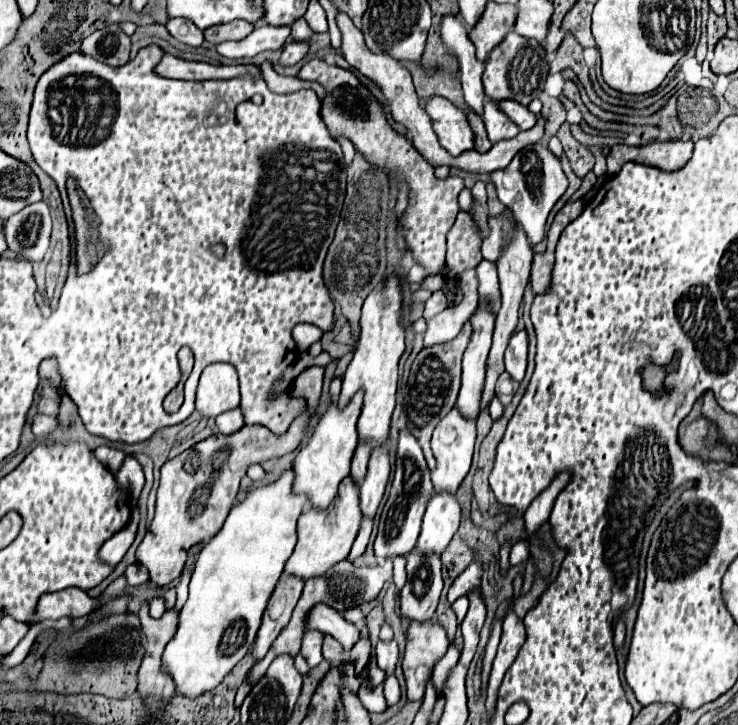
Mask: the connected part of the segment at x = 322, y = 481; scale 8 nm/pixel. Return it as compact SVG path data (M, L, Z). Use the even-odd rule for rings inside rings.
M356 392L356 396L350 400L350 404L342 410L338 408L336 402L332 402L330 408L320 416L308 444L302 446L302 450L298 452L298 456L294 460L294 474L296 474L294 492L306 494L310 498L312 506L326 508L334 500L342 478L346 478L350 474L350 460L352 460L354 448L358 444L356 422L360 416L360 408L362 408L362 392Z

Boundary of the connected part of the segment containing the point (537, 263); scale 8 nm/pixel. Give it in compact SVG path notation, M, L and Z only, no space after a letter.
M548 248L544 254L534 256L534 262L532 262L532 290L534 290L534 294L548 292L550 270L554 264L554 250L556 248Z

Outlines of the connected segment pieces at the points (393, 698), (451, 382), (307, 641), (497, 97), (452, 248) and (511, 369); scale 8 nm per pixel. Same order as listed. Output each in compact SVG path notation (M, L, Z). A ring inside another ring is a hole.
M388 676L383 682L383 693L386 694L388 704L396 704L401 698L400 685L397 678Z
M470 322L464 324L462 332L446 342L446 344L438 344L438 346L432 346L432 348L424 348L414 364L412 364L412 370L410 370L410 378L408 378L408 400L406 400L406 426L410 430L410 434L418 440L418 444L422 446L424 450L424 456L426 456L426 462L428 462L428 468L432 470L436 460L432 456L432 450L430 450L430 436L432 436L432 430L436 428L436 424L454 408L456 404L456 398L458 398L458 390L460 390L460 362L462 362L462 354L468 346L468 340L470 340L470 334L472 334L472 328L470 328Z
M306 630L306 634L304 634L300 654L308 660L310 668L314 668L314 666L318 666L322 662L322 640L324 640L322 632Z
M508 32L504 42L486 60L482 82L484 82L484 92L492 102L514 100L522 106L528 106L544 90L546 76L548 76L548 62L540 42L518 36L516 32Z
M460 212L456 224L448 234L448 280L456 280L464 268L474 268L480 264L480 236L468 212Z
M524 330L514 332L510 336L510 344L506 348L506 372L512 380L520 382L526 372L526 354L528 354L528 334Z

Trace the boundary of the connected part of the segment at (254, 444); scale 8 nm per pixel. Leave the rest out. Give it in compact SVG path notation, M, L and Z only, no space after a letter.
M312 366L292 382L290 388L292 394L302 396L306 400L308 412L296 416L296 420L290 424L284 436L274 436L264 426L244 426L242 430L230 436L214 434L196 444L194 448L182 452L180 456L168 460L162 466L158 498L156 498L156 514L148 526L144 540L136 550L138 562L150 570L150 580L156 586L162 588L168 586L172 580L176 580L184 570L188 550L194 544L212 538L222 528L238 494L240 478L246 474L248 464L260 464L264 460L284 456L300 444L306 424L318 406L318 398L322 392L322 378L324 368Z

